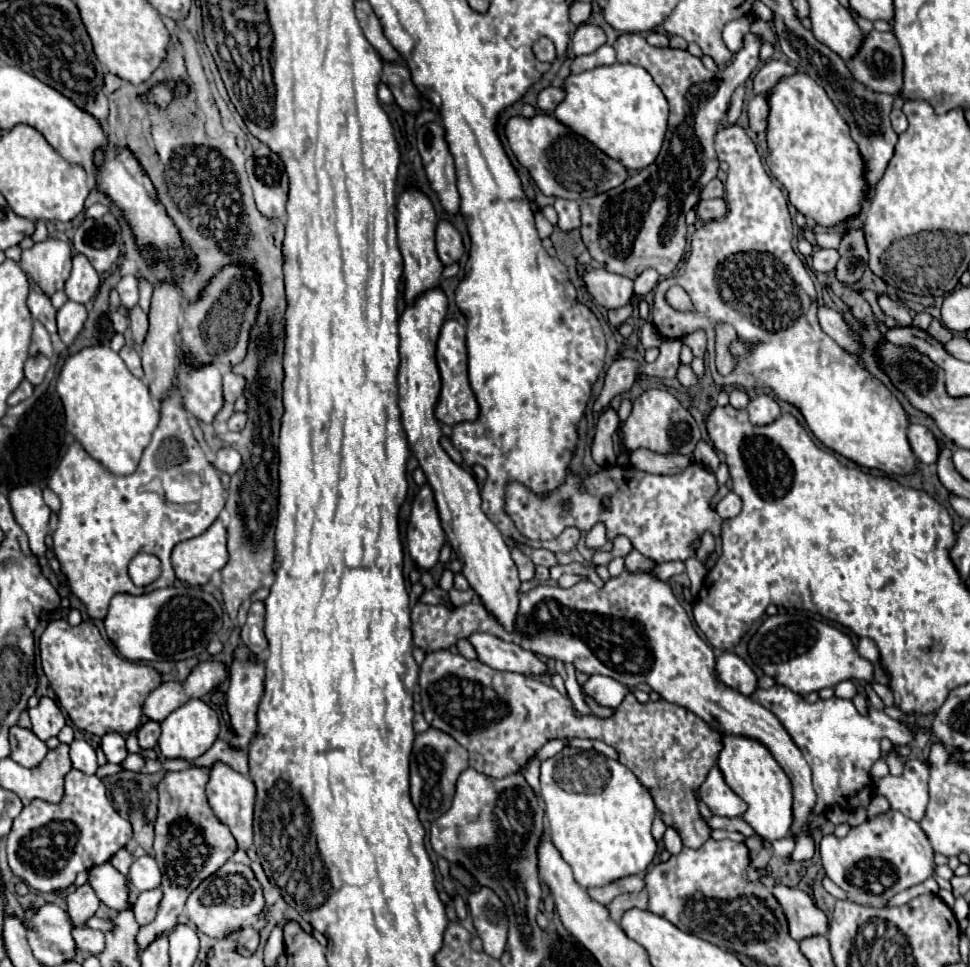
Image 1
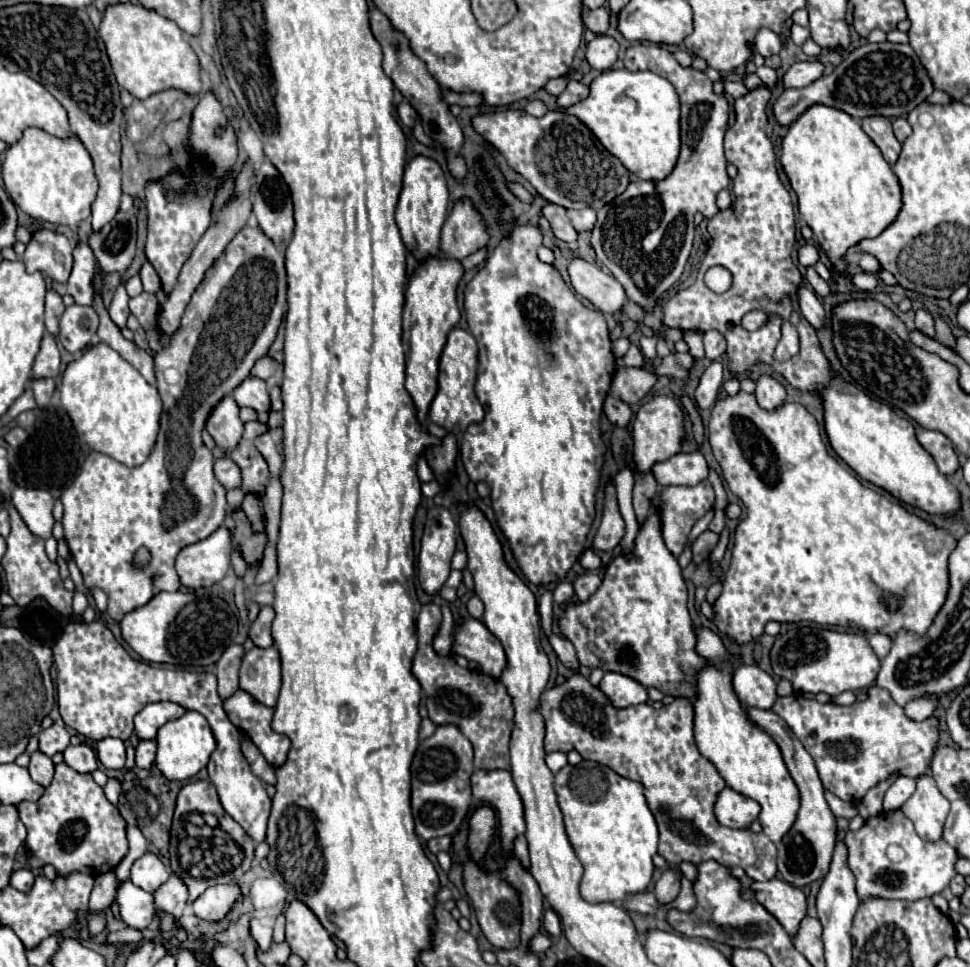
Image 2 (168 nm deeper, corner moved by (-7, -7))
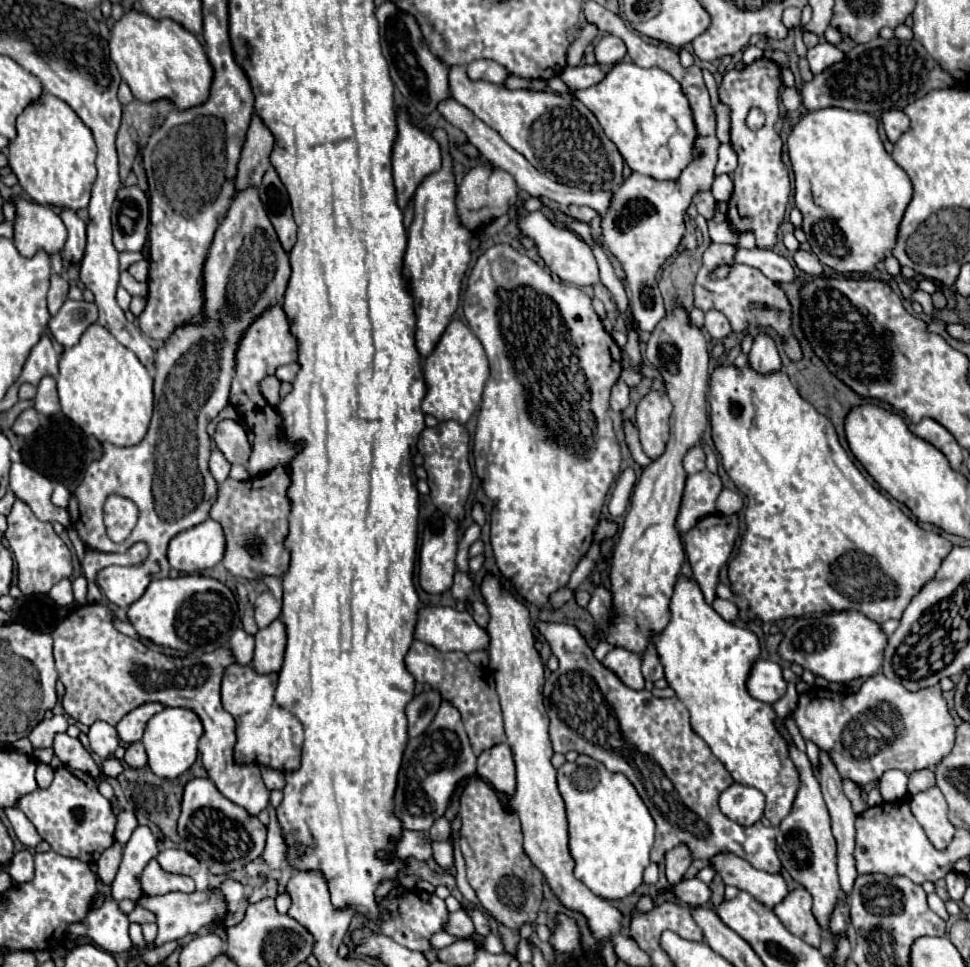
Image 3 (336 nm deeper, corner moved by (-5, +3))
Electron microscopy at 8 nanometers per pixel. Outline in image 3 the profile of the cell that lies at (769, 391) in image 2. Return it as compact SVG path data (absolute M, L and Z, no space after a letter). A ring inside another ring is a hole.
M761 332L755 336L753 348L749 352L749 364L761 374L781 370L781 358L777 352L777 344L769 334Z

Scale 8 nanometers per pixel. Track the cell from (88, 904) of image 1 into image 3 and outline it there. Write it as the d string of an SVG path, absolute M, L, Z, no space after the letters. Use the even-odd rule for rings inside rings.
M115 840L103 854L101 858L97 860L97 866L99 866L99 878L105 882L105 884L111 884L117 870L119 870L119 864L121 864L121 856L123 856L123 846Z

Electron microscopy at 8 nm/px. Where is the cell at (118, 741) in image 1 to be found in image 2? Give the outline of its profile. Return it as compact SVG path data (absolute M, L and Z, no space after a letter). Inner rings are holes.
M105 738L97 744L97 756L105 768L125 768L125 744L119 738Z

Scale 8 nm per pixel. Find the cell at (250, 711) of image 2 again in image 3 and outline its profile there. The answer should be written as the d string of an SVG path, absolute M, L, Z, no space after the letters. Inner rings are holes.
M231 664L225 668L221 682L221 700L223 708L237 722L237 742L233 748L233 758L237 764L257 764L281 772L293 772L301 766L303 726L289 710L275 704L275 686L275 672L259 674L251 666L241 664Z

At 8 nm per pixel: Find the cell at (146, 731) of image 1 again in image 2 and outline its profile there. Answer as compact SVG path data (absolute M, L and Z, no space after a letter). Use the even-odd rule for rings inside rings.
M141 740L137 746L137 768L151 768L157 754L157 740Z

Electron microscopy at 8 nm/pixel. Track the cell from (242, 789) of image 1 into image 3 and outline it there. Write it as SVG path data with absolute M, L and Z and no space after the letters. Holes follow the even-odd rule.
M85 604L73 610L53 630L55 664L65 686L65 712L85 726L91 726L95 720L117 726L127 712L147 702L189 708L203 724L205 732L199 738L199 754L217 790L253 816L265 810L269 806L269 790L263 784L259 766L235 764L235 720L221 706L219 686L223 670L235 662L233 652L221 646L211 654L201 654L197 658L171 658L121 634L113 622L115 612L111 608L103 604Z

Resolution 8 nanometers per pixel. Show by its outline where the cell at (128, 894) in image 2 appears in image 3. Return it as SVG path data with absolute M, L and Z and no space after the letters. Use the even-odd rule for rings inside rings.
M213 888L213 890L195 890L191 894L185 892L171 892L165 896L141 896L141 906L155 912L157 914L157 926L159 926L159 934L155 938L155 946L161 946L165 942L177 940L181 936L187 936L191 932L197 932L199 928L211 924L213 920L221 918L227 912L227 900L223 896L221 890Z

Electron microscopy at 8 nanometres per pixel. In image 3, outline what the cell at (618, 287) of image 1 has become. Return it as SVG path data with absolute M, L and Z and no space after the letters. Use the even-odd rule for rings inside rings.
M525 212L517 216L517 228L523 236L531 238L537 246L537 254L543 258L545 266L557 274L561 280L575 284L575 286L595 286L599 282L599 268L595 262L593 252L589 246L569 228L553 224L545 214L541 212Z

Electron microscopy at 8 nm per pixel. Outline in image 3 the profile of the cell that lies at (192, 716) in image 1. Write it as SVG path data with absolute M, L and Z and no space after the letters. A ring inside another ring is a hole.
M163 708L159 714L149 718L145 724L145 732L141 738L141 744L145 746L149 768L159 778L177 778L185 770L191 768L191 764L197 758L197 742L203 734L201 720L187 708Z

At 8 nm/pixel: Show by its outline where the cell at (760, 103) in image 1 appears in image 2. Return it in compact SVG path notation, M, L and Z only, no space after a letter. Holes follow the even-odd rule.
M863 44L853 52L847 52L833 74L823 76L805 88L783 90L773 104L773 116L779 126L789 126L799 114L803 114L803 110L807 110L807 106L813 106L817 102L835 106L855 120L871 114L883 114L887 118L905 116L915 106L925 102L925 98L933 92L931 80L927 78L927 72L923 70L917 54L913 66L913 54L915 52L909 44Z

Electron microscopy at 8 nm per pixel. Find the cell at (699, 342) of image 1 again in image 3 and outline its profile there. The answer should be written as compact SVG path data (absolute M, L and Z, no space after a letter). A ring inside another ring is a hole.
M709 310L709 312L705 314L705 328L709 330L711 338L715 338L715 340L723 340L723 338L731 332L729 320L727 320L725 314L719 312L719 310Z

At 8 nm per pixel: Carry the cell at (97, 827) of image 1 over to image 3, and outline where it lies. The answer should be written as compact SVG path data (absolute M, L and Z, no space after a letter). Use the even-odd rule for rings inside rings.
M69 766L55 770L55 780L45 790L35 790L17 802L17 808L31 820L39 836L61 856L77 858L81 862L95 862L103 850L113 844L115 836L115 814L111 812L109 800L105 800L93 778L85 772L77 772Z

